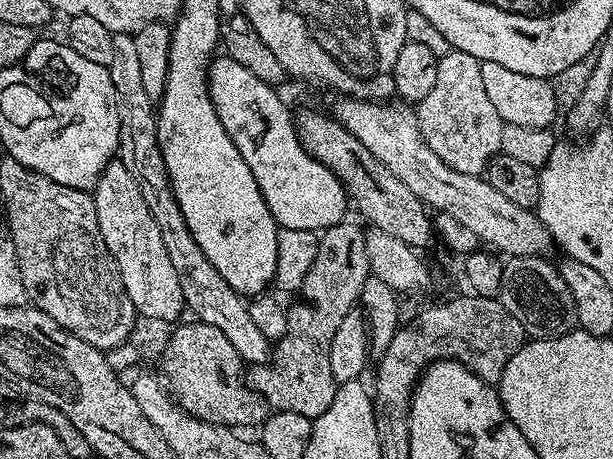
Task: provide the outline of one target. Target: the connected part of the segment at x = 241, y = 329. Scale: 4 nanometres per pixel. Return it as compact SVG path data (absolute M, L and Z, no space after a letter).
M131 34L113 35L115 56L111 56L108 66L111 84L115 84L115 100L119 104L119 144L117 154L123 168L131 172L135 184L139 184L139 192L143 192L143 200L147 200L147 208L151 216L155 216L155 224L159 224L159 236L163 236L163 244L167 248L167 256L171 256L171 264L175 267L175 276L179 276L179 288L183 288L183 300L188 313L198 322L211 324L211 328L219 328L223 336L239 352L242 363L260 364L268 362L271 357L271 340L259 332L259 327L251 321L248 301L237 294L215 272L215 264L203 256L203 248L195 244L195 236L191 236L191 228L187 228L187 220L183 220L183 212L175 200L173 185L169 182L169 173L163 164L163 152L159 148L157 135L157 112L155 103L149 99L143 88L143 80L135 40Z

